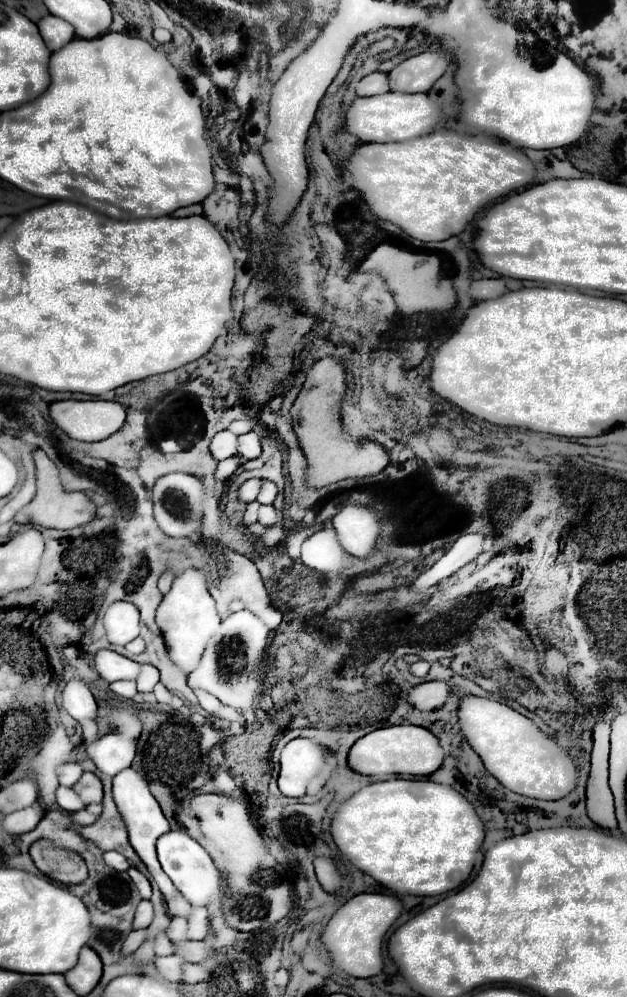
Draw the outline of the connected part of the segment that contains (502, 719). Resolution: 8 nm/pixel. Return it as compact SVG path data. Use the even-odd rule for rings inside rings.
M465 697L459 709L459 725L469 745L483 759L487 771L513 793L555 801L567 797L577 787L577 767L565 747L545 735L535 723L505 703Z

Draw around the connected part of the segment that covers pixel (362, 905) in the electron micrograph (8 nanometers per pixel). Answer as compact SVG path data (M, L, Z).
M363 893L349 899L325 927L321 941L327 947L333 963L353 977L373 977L379 975L385 967L383 957L383 939L393 923L403 913L403 901L387 893Z

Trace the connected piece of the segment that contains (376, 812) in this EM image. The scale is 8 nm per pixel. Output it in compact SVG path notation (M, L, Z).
M395 779L367 785L341 803L331 823L331 835L343 857L395 895L425 897L459 889L469 879L475 867L475 855L485 839L485 825L475 807L453 787L425 779Z

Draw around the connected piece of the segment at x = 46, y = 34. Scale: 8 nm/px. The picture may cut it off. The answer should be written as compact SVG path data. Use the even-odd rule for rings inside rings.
M55 15L43 17L43 19L37 23L37 27L39 27L39 33L41 33L43 41L47 43L47 47L49 47L51 51L57 51L59 47L67 45L67 43L75 37L73 27L71 27L67 21L55 17Z

